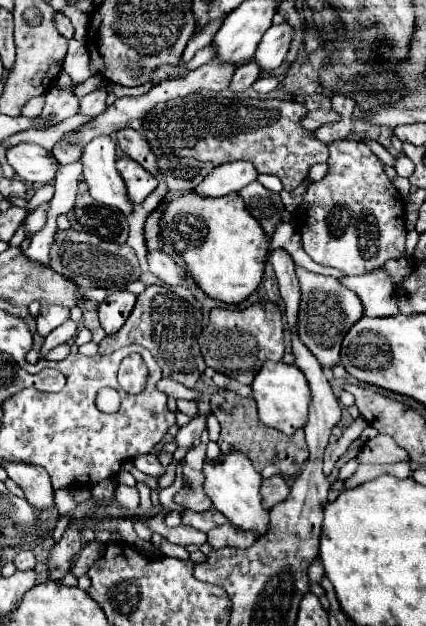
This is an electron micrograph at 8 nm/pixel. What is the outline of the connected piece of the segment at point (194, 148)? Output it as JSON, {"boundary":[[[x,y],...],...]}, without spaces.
{"boundary":[[[227,91],[193,93],[151,109],[143,121],[143,129],[155,151],[213,161],[215,165],[245,159],[251,161],[259,173],[277,175],[283,189],[293,191],[315,163],[329,159],[327,145],[295,125],[295,117],[303,117],[303,113],[307,113],[307,109],[297,101],[245,99]]]}

